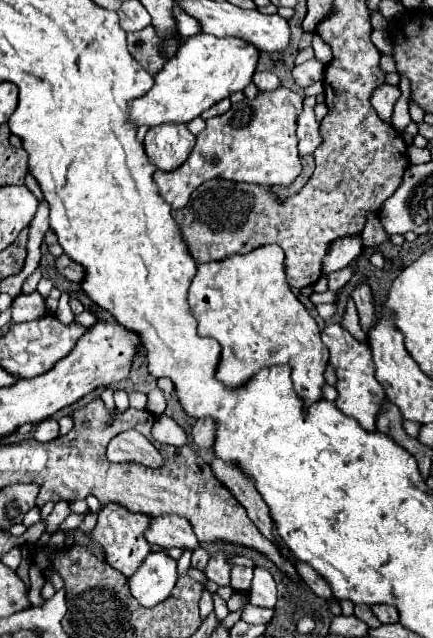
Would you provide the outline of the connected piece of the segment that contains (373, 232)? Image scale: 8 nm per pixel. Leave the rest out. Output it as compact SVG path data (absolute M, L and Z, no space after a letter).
M371 214L367 218L367 230L363 230L361 240L363 240L363 244L367 248L375 248L375 246L379 246L379 244L383 244L383 242L389 240L389 234L383 230L377 214Z

